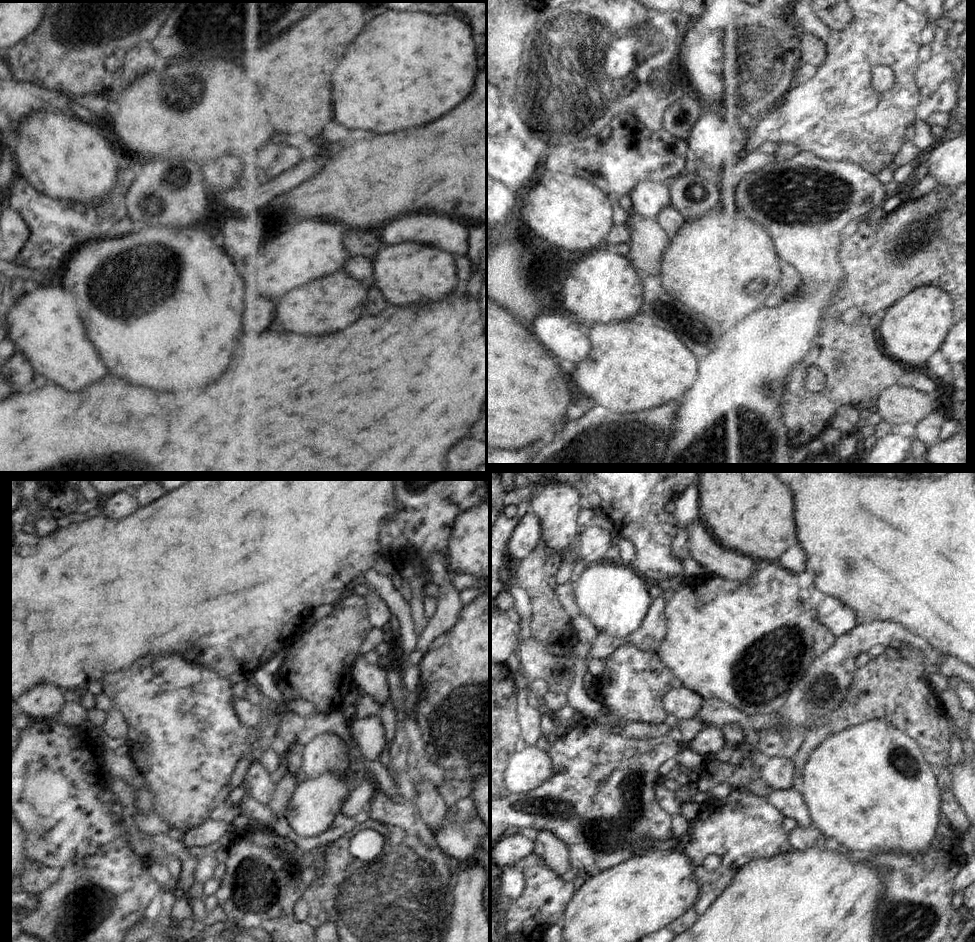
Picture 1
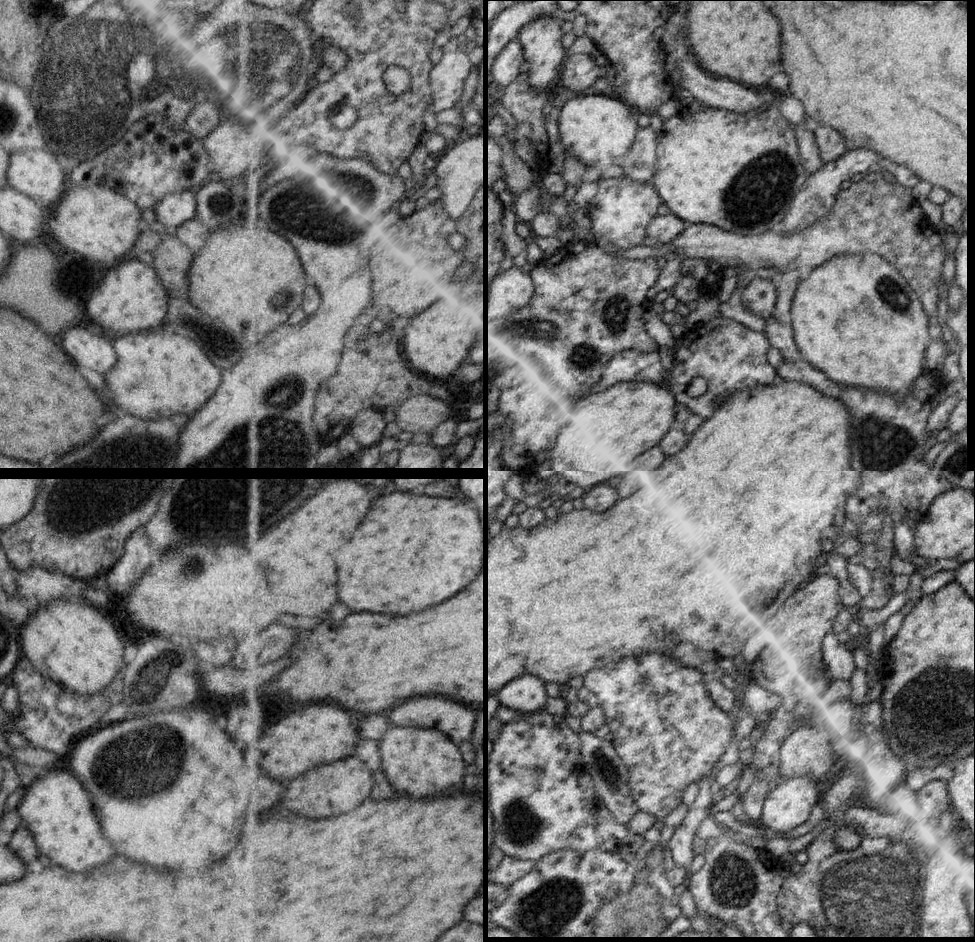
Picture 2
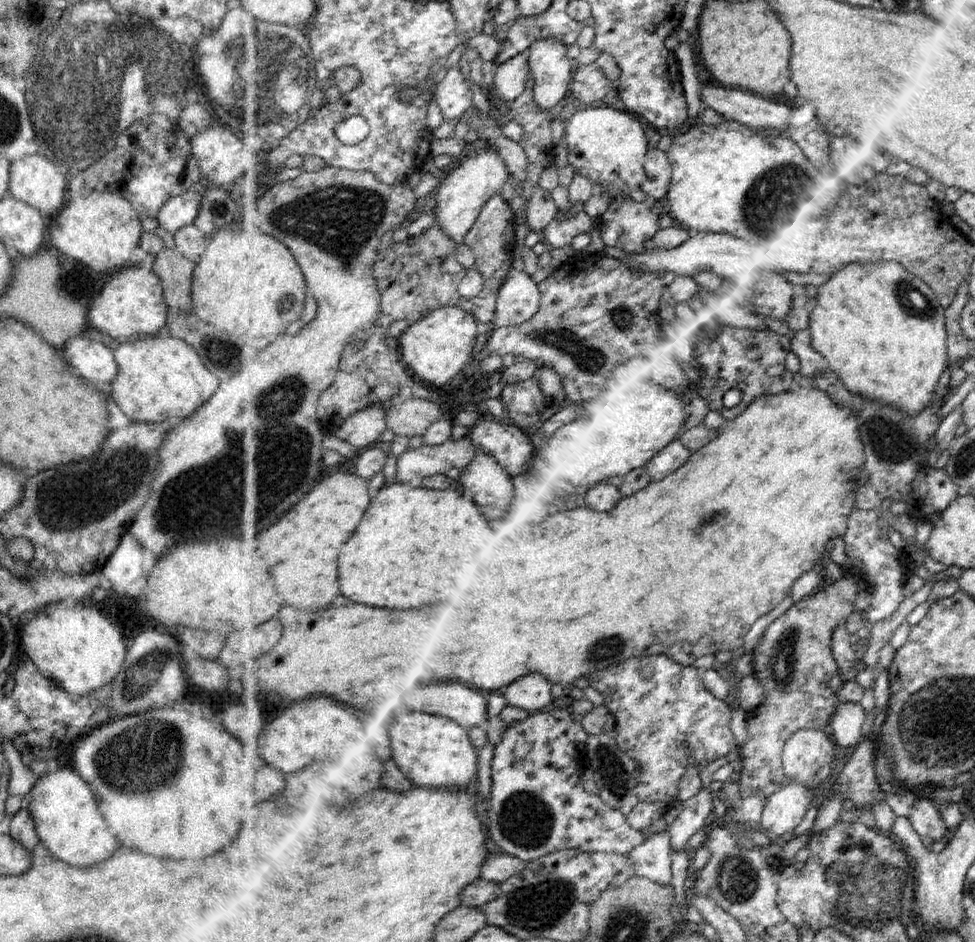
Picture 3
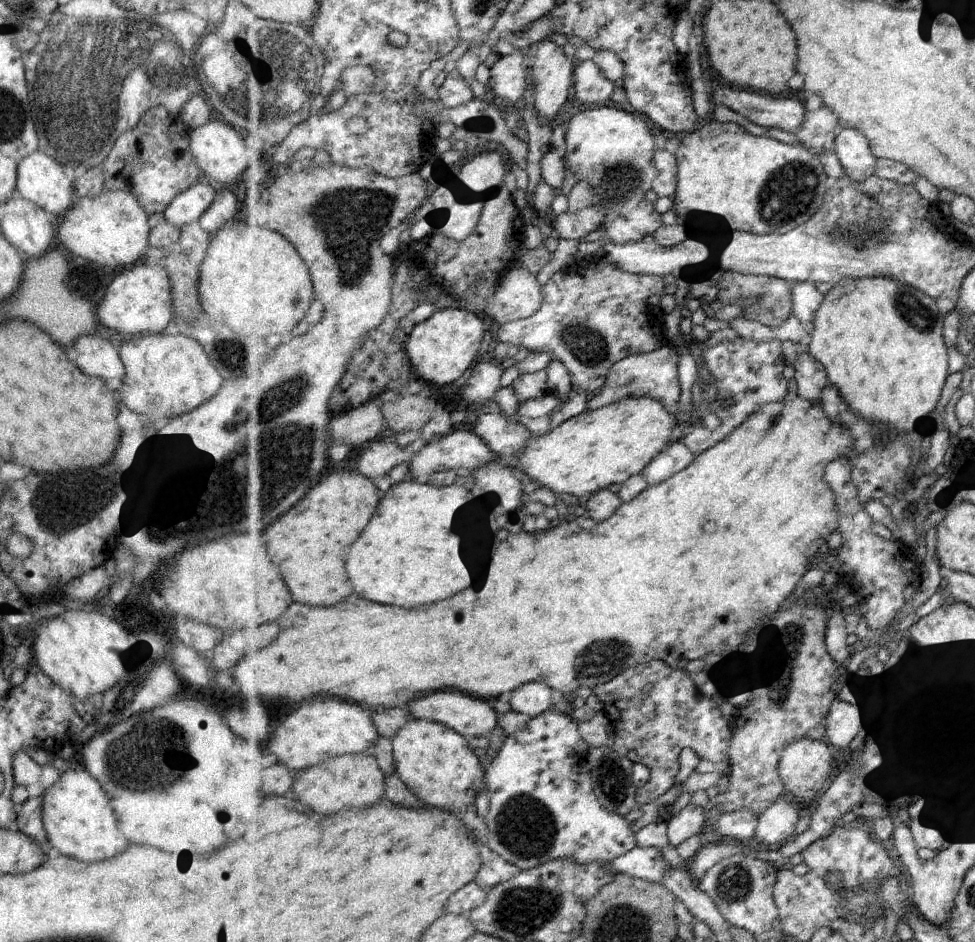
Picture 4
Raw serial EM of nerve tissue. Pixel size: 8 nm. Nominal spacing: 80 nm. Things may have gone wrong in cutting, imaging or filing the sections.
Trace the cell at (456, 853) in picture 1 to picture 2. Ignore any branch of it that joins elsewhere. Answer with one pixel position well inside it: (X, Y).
(937, 799)

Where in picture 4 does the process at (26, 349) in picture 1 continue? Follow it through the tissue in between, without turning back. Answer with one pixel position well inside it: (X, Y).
(77, 819)

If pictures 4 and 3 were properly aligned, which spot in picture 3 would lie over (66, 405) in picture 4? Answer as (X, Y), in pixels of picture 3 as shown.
(62, 410)

